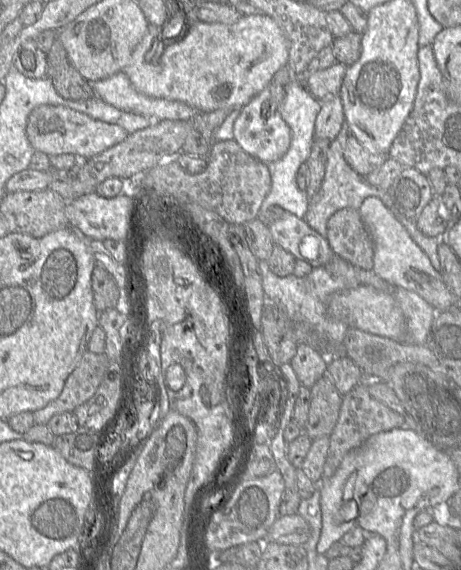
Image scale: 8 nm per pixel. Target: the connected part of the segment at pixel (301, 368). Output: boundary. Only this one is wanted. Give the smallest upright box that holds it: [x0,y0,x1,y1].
[290,343,328,388]

